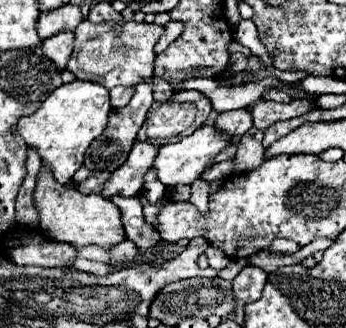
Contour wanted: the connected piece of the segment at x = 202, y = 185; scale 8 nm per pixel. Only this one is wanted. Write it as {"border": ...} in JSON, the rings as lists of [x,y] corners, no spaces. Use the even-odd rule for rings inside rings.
{"border":[[[195,180],[191,184],[191,202],[199,208],[199,212],[207,212],[207,200],[209,200],[209,182],[205,180]]]}

